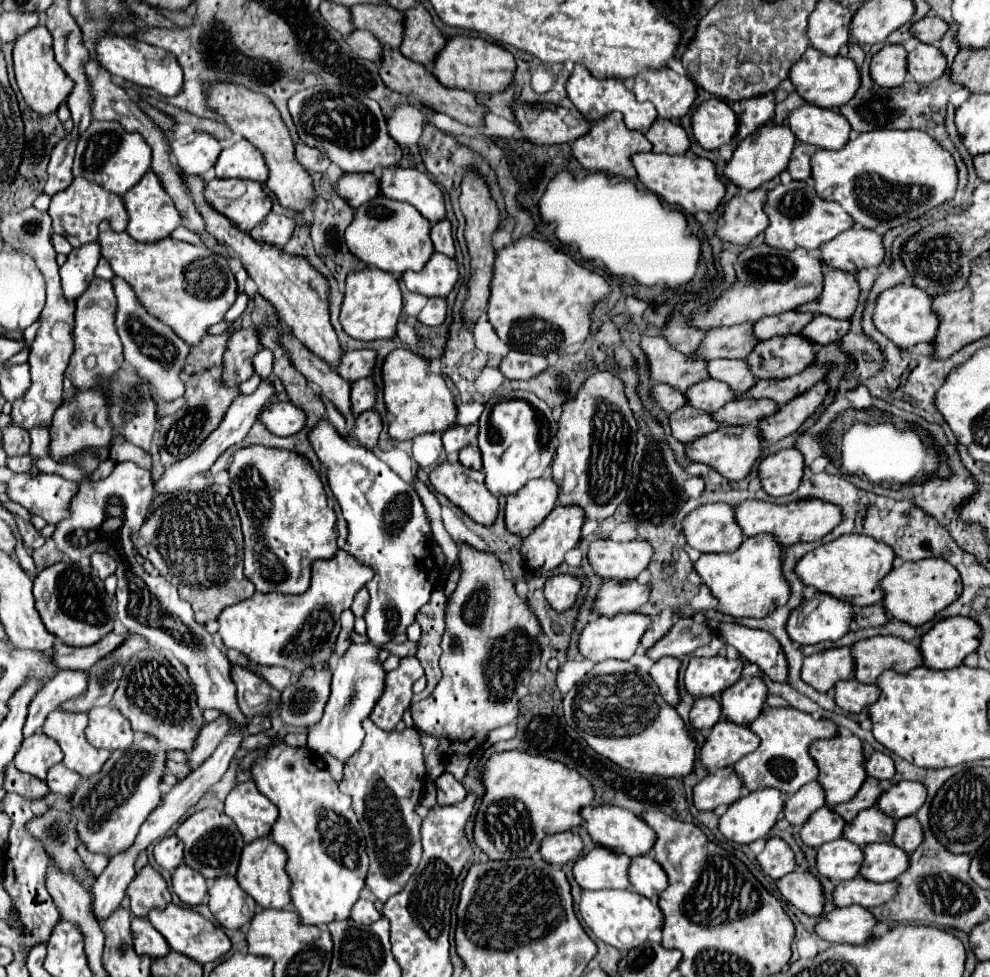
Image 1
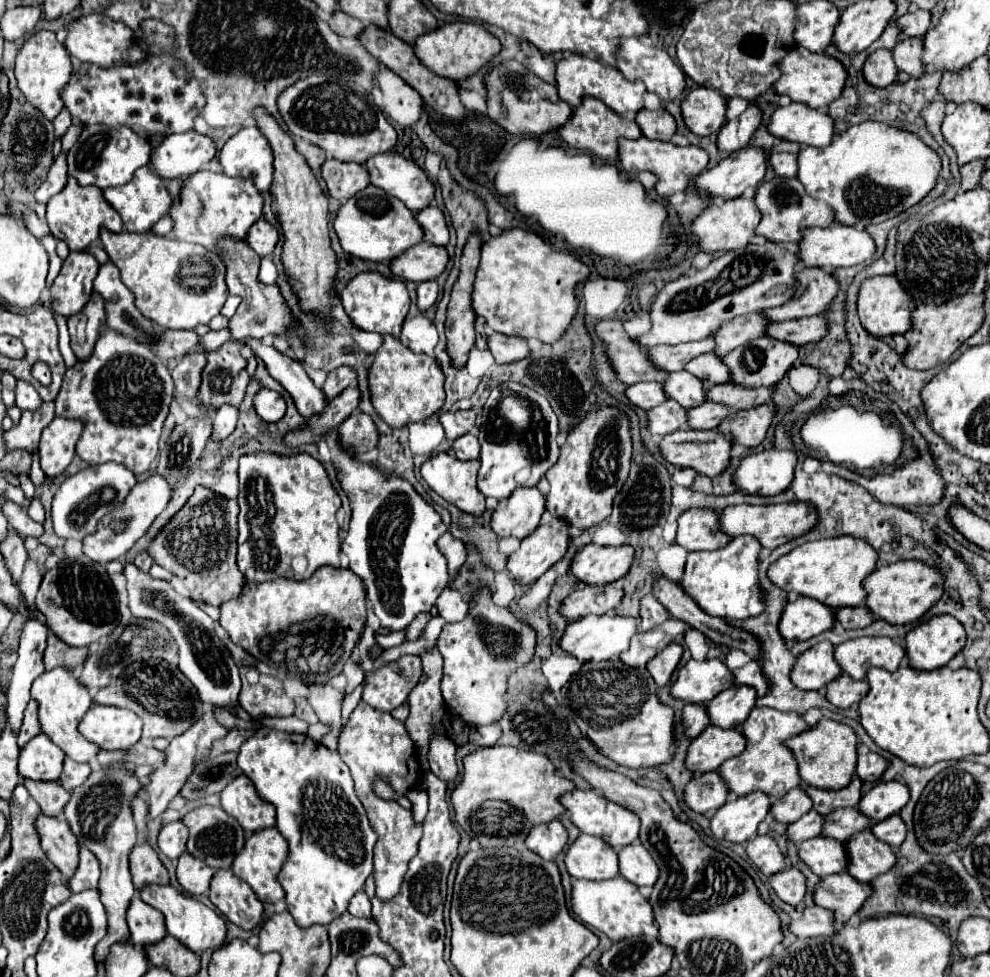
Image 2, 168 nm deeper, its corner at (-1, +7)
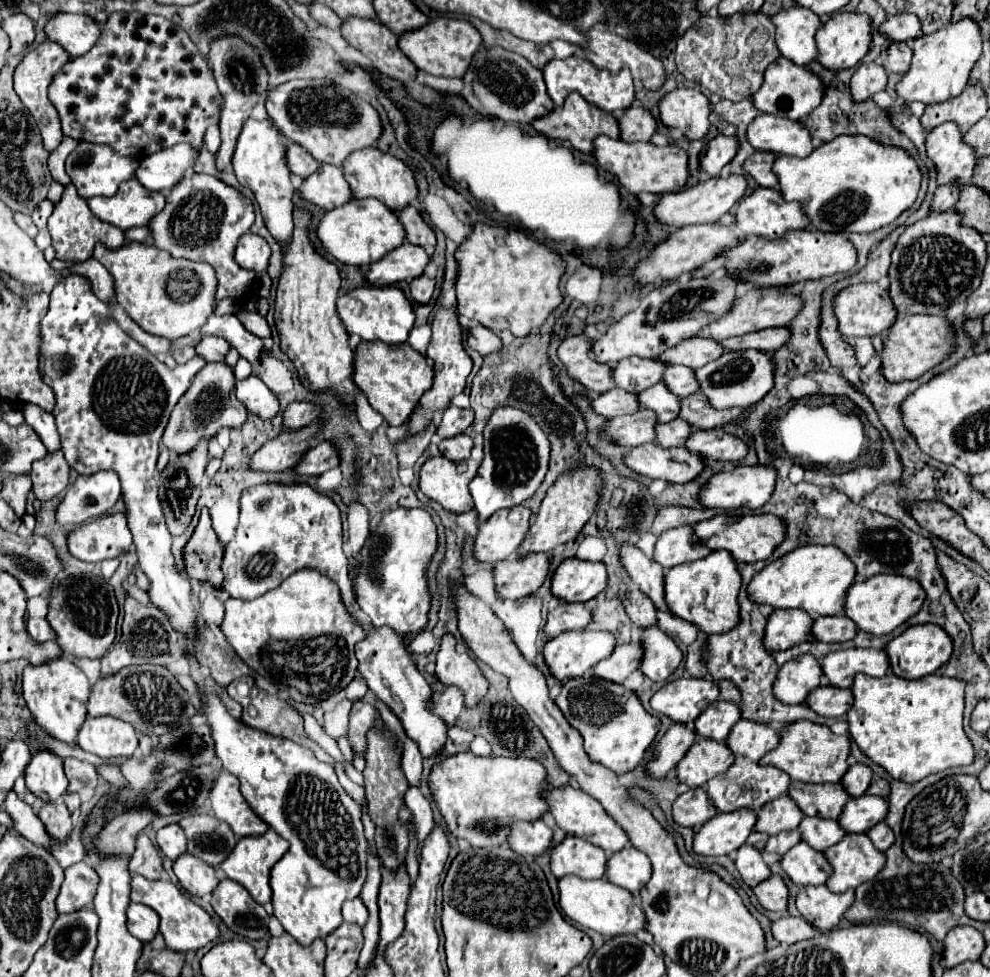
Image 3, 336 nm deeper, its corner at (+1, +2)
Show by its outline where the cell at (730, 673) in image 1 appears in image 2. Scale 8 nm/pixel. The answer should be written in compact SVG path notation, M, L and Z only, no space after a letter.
M690 659L678 673L678 679L670 687L670 695L684 703L704 705L720 691L730 689L734 677L730 669L718 659L694 661Z

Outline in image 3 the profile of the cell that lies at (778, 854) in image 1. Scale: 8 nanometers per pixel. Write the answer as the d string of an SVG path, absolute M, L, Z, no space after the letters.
M744 844L744 846L736 852L736 860L734 860L734 862L736 862L738 872L742 874L742 880L744 880L748 886L752 886L752 888L772 876L770 868L768 868L768 866L764 864L764 860L762 860L760 850L756 850L756 848L750 846L750 844Z

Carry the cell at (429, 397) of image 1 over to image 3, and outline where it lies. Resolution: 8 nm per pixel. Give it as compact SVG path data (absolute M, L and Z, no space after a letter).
M360 342L356 350L356 374L354 382L364 390L368 396L370 406L384 416L390 426L406 424L408 416L420 404L420 398L426 390L432 388L434 368L410 344L384 344L384 342Z

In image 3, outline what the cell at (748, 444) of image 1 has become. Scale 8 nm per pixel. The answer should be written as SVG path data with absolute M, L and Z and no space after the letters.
M654 442L628 450L624 454L624 460L640 476L662 478L672 484L686 484L700 476L700 472L706 468L700 454L692 454L684 446L664 448L656 446Z

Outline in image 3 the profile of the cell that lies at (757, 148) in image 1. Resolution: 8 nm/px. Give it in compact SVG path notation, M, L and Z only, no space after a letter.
M728 174L726 178L724 176L712 176L706 182L700 182L692 188L672 192L672 194L664 194L660 198L654 214L662 224L672 226L672 228L688 226L688 224L716 222L746 194L746 188L748 188L748 180L742 174Z

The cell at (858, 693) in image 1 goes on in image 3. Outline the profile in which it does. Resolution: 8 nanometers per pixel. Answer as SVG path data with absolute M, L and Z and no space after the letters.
M820 686L810 692L806 704L820 716L842 716L852 706L852 690L840 690L836 686Z

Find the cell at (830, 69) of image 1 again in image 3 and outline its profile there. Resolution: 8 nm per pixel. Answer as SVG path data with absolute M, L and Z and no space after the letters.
M780 56L776 62L768 66L764 72L764 84L762 88L752 94L752 102L758 110L766 114L776 114L788 120L802 120L806 118L816 106L820 106L820 98L824 98L824 82L818 74L804 66L796 66L792 60Z

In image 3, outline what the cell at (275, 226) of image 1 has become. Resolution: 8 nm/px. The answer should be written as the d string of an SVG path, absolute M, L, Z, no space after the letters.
M244 234L238 242L238 248L236 248L236 262L242 266L242 268L248 268L248 270L254 270L256 274L264 274L266 268L268 268L268 258L270 258L270 246L268 242L258 236L258 234Z

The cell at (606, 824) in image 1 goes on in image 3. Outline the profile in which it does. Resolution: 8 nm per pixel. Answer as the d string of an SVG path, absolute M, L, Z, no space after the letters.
M572 786L550 788L548 792L544 792L544 798L546 798L548 806L550 806L550 814L556 818L556 824L566 834L580 836L580 838L604 848L606 854L614 854L614 852L622 850L628 844L628 834L622 830L622 826L600 806L600 802L590 798L580 788L572 788Z

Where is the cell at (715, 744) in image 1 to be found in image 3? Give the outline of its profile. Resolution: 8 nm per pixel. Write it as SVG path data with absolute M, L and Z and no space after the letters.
M698 738L686 756L676 766L676 776L680 782L698 788L710 778L728 770L734 762L732 750L726 742L712 742L712 738Z

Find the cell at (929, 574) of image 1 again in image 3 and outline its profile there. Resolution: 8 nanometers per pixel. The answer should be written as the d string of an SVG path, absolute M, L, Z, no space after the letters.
M876 574L864 582L854 582L846 594L846 616L864 632L884 636L920 612L924 604L924 590L914 578L900 574Z

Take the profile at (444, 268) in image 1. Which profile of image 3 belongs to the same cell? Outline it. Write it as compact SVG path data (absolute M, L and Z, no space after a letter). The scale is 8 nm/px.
M404 242L402 246L386 254L382 260L374 262L366 272L366 278L374 286L388 286L402 280L412 282L424 272L428 262L430 262L430 256L422 246Z

